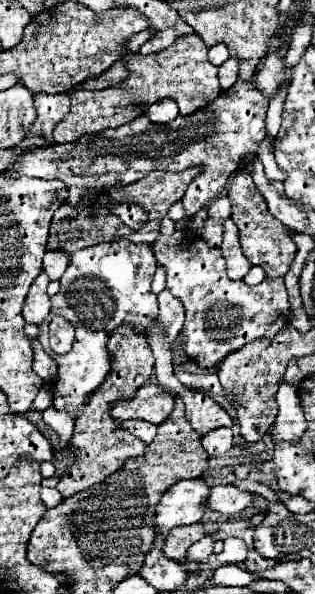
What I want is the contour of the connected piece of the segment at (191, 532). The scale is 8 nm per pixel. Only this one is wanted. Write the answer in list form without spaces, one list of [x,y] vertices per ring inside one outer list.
[[[191,524],[191,526],[175,528],[173,534],[169,534],[169,540],[165,542],[163,552],[167,558],[179,562],[185,568],[185,572],[193,572],[193,568],[197,568],[199,562],[189,562],[185,558],[185,552],[193,542],[197,542],[201,538],[203,538],[203,524]]]

